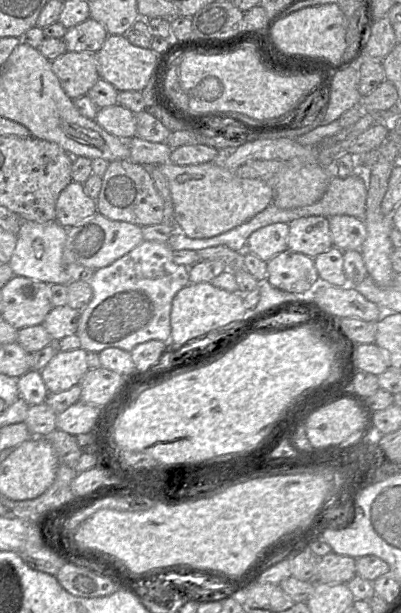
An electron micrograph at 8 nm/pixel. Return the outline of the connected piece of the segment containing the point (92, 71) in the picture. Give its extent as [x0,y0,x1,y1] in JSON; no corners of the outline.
[51,51,99,98]

